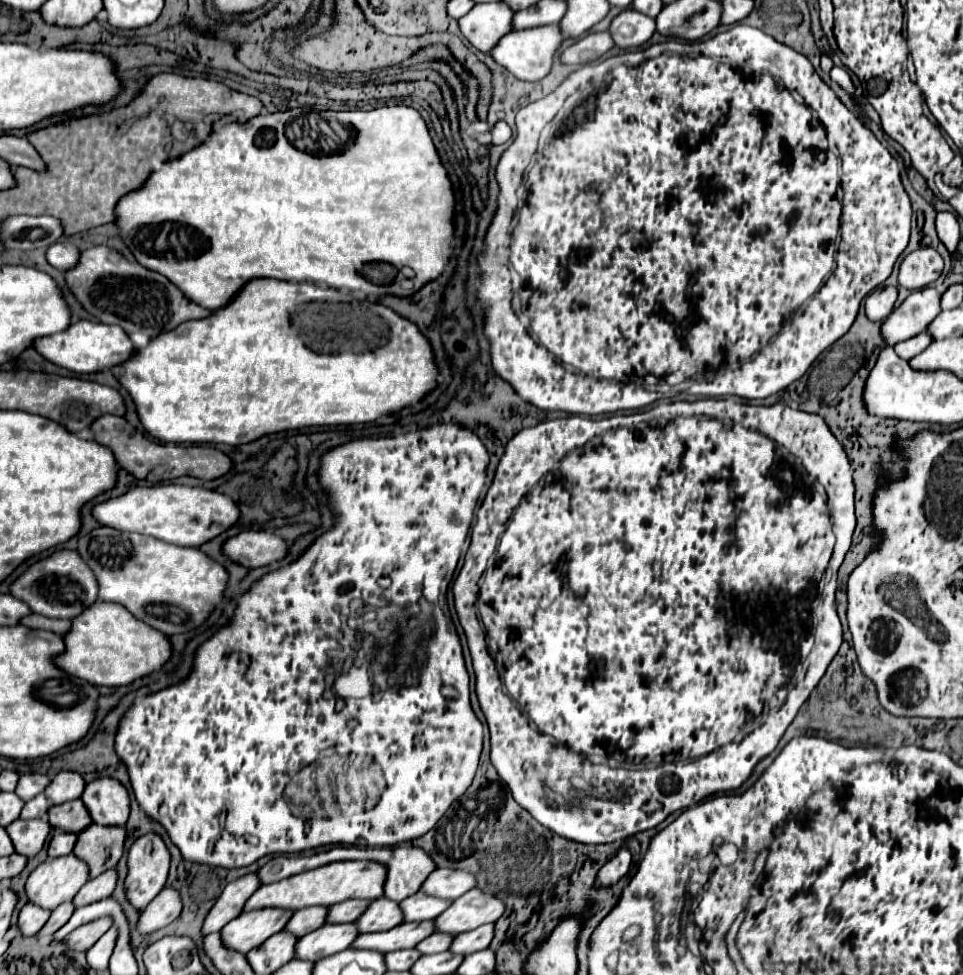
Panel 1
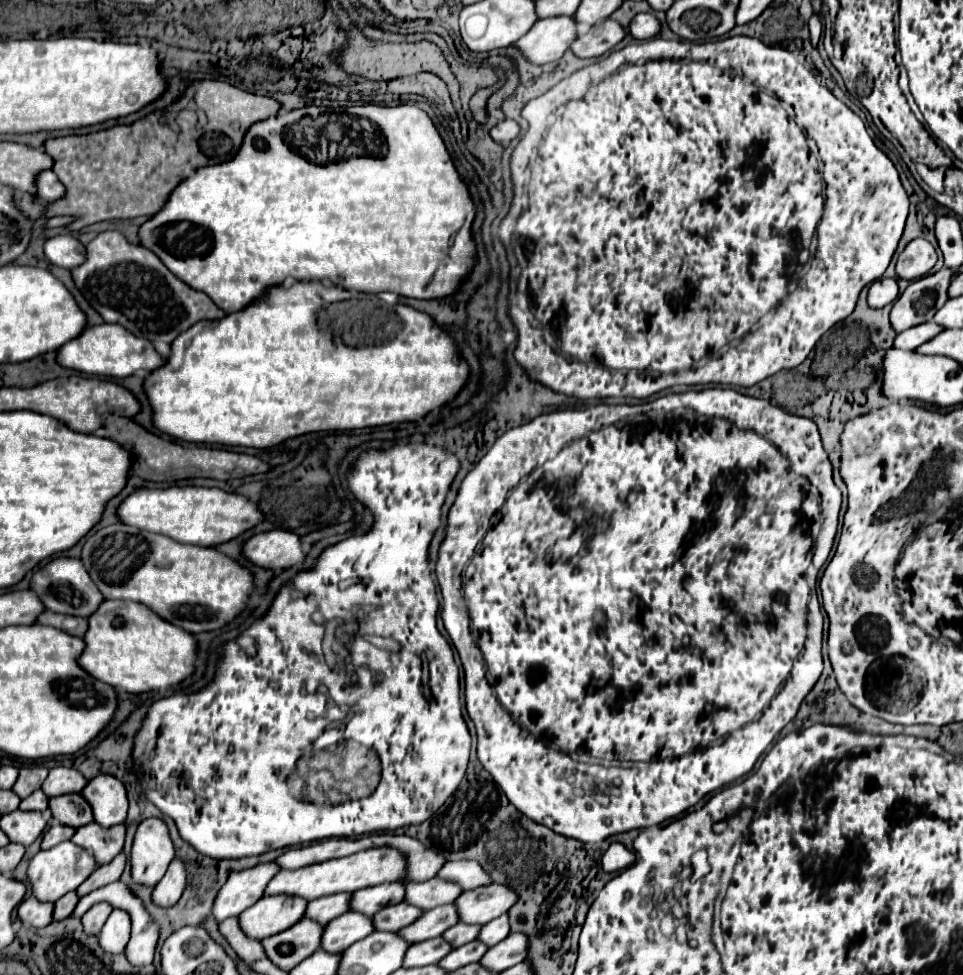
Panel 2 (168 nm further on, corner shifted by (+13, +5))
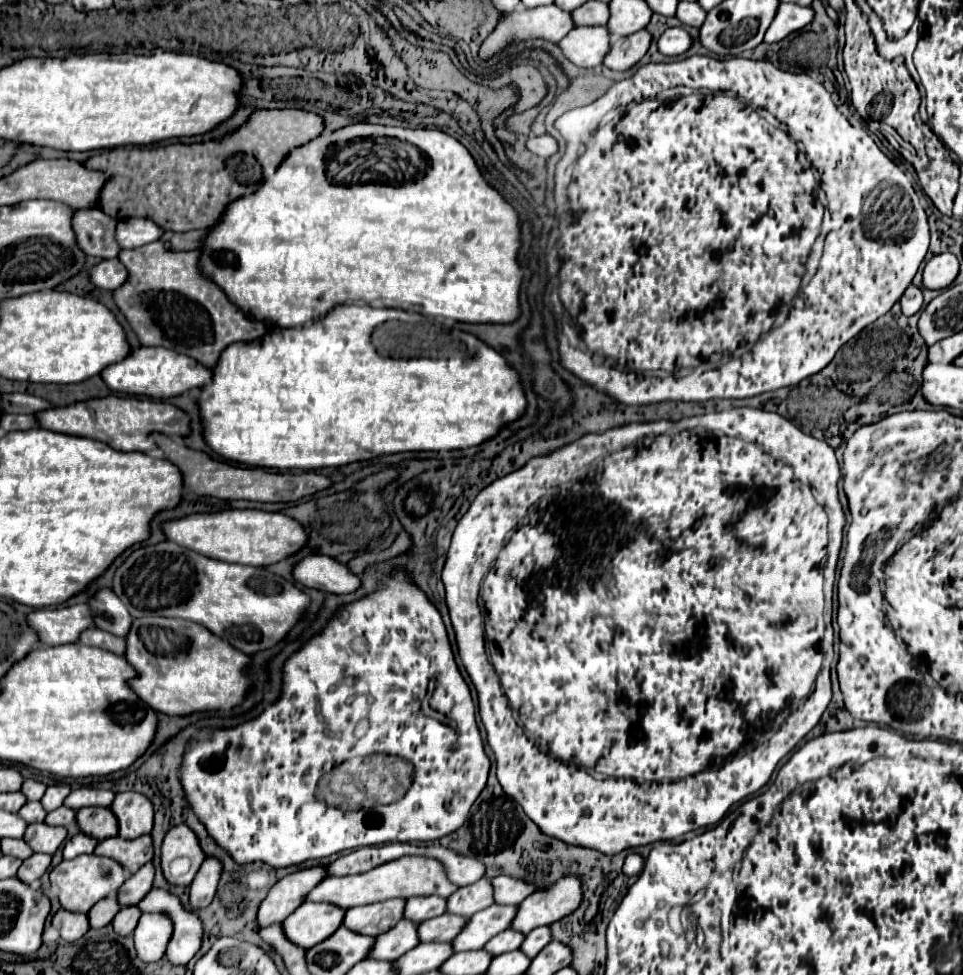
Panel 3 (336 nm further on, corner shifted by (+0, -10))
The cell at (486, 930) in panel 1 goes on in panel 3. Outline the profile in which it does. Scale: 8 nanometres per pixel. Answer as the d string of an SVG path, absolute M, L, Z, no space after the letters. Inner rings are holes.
M537 927L525 937L525 943L521 945L521 951L525 951L525 955L529 955L533 959L537 955L537 951L541 951L551 939L553 939L551 937L551 927Z

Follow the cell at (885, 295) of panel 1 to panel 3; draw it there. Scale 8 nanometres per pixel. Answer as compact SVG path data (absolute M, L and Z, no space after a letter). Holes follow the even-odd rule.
M911 285L899 303L901 303L901 309L905 315L915 315L923 307L923 289Z

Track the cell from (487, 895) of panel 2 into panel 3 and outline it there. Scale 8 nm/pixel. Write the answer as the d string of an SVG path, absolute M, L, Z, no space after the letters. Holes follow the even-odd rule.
M565 875L551 887L543 891L535 891L529 895L517 911L517 919L513 919L515 931L529 933L535 927L551 925L567 915L571 915L583 901L583 883L579 875Z

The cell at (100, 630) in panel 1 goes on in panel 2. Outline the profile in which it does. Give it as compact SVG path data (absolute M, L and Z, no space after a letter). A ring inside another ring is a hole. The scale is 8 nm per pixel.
M104 600L92 616L88 616L88 632L82 636L86 648L78 656L78 666L92 678L114 686L116 690L140 694L150 690L166 690L184 680L194 670L196 642L192 634L160 620L142 604L128 600Z

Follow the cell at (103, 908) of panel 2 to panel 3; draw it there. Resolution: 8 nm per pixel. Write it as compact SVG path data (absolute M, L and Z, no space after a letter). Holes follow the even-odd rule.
M123 907L113 919L113 931L117 931L117 935L131 935L141 915L143 913L139 911L139 907Z

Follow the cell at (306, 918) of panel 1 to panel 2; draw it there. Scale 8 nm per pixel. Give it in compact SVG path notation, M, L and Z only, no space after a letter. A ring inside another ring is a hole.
M336 894L336 896L324 896L312 900L306 906L304 918L310 918L318 924L328 924L328 920L340 916L342 912L348 912L348 896L350 894Z

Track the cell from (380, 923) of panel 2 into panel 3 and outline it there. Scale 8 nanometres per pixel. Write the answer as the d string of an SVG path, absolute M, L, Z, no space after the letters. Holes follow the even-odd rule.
M439 915L437 919L429 919L419 923L419 939L421 941L453 941L461 929L467 925L467 917L461 915Z

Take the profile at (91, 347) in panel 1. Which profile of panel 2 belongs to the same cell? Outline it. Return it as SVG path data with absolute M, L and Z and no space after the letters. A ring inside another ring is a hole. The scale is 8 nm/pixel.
M100 324L100 326L84 328L84 332L76 336L76 340L68 340L64 346L60 346L60 350L56 352L56 362L64 368L72 368L84 374L124 378L140 368L152 372L154 368L164 364L164 358L152 348L148 340L132 336L120 324Z

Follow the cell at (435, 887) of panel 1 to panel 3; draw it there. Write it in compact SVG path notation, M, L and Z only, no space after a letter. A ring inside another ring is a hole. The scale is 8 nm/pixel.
M507 875L495 877L491 879L491 883L495 889L495 903L505 903L505 905L513 905L513 903L519 905L525 897L529 897L535 891L535 885Z

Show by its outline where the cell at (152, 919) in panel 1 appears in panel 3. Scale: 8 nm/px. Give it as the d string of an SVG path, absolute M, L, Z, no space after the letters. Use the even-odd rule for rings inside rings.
M207 857L203 861L199 873L191 883L191 893L189 893L189 903L195 911L207 907L213 901L221 879L221 871L223 871L223 863L217 857Z

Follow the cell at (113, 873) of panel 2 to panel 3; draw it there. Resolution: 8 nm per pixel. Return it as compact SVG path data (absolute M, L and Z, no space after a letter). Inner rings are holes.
M147 863L135 875L131 875L119 891L121 907L131 907L133 903L139 903L153 889L153 879L155 879L153 863Z

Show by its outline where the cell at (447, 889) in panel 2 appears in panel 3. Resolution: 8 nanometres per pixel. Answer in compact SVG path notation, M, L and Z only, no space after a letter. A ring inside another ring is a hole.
M483 877L477 883L461 887L457 893L453 893L449 897L449 911L447 913L473 917L477 911L483 911L493 903L495 903L493 901L493 885L487 877Z

